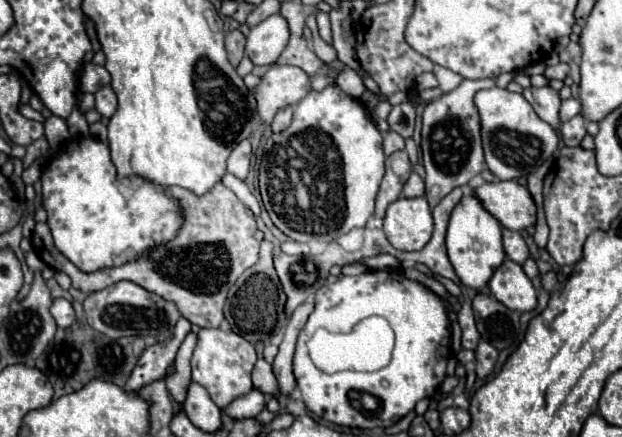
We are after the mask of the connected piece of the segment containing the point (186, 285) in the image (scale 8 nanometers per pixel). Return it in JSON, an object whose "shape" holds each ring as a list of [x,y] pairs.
{"shape":[[[216,183],[204,197],[188,193],[188,189],[172,187],[168,189],[184,209],[184,225],[180,233],[166,245],[156,247],[150,255],[140,257],[138,261],[126,263],[122,267],[104,269],[98,273],[82,273],[76,269],[56,247],[46,223],[36,223],[32,233],[32,247],[36,255],[54,271],[62,271],[72,279],[72,287],[88,293],[106,289],[108,285],[128,279],[144,289],[170,299],[178,305],[182,317],[200,327],[218,327],[224,319],[224,301],[228,289],[234,281],[258,261],[258,241],[252,237],[256,233],[256,219],[244,207],[244,203],[222,183]]]}

